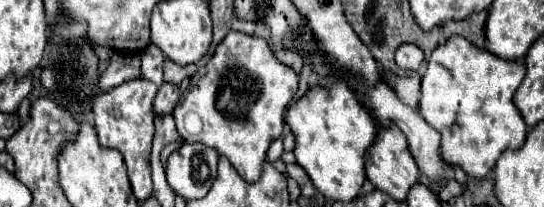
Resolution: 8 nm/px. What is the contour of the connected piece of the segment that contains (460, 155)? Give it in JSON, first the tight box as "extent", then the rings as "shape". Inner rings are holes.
{"extent":[431,35,527,179],"shape":[[[453,35],[445,45],[439,45],[431,53],[431,63],[447,67],[447,71],[451,71],[451,83],[455,83],[455,91],[459,91],[459,103],[455,103],[451,123],[439,123],[441,157],[445,163],[461,165],[467,175],[481,179],[495,167],[497,157],[507,147],[521,147],[527,137],[527,123],[513,103],[513,95],[521,85],[527,67],[517,61],[499,59],[461,35]]]}

